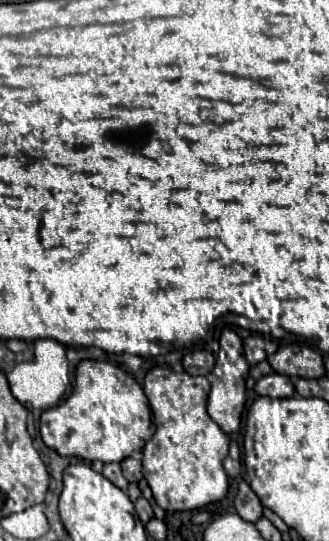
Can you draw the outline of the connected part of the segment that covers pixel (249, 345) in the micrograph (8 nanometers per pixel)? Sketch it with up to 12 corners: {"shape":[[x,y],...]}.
{"shape":[[261,335],[244,339],[244,356],[250,366],[267,359]]}

